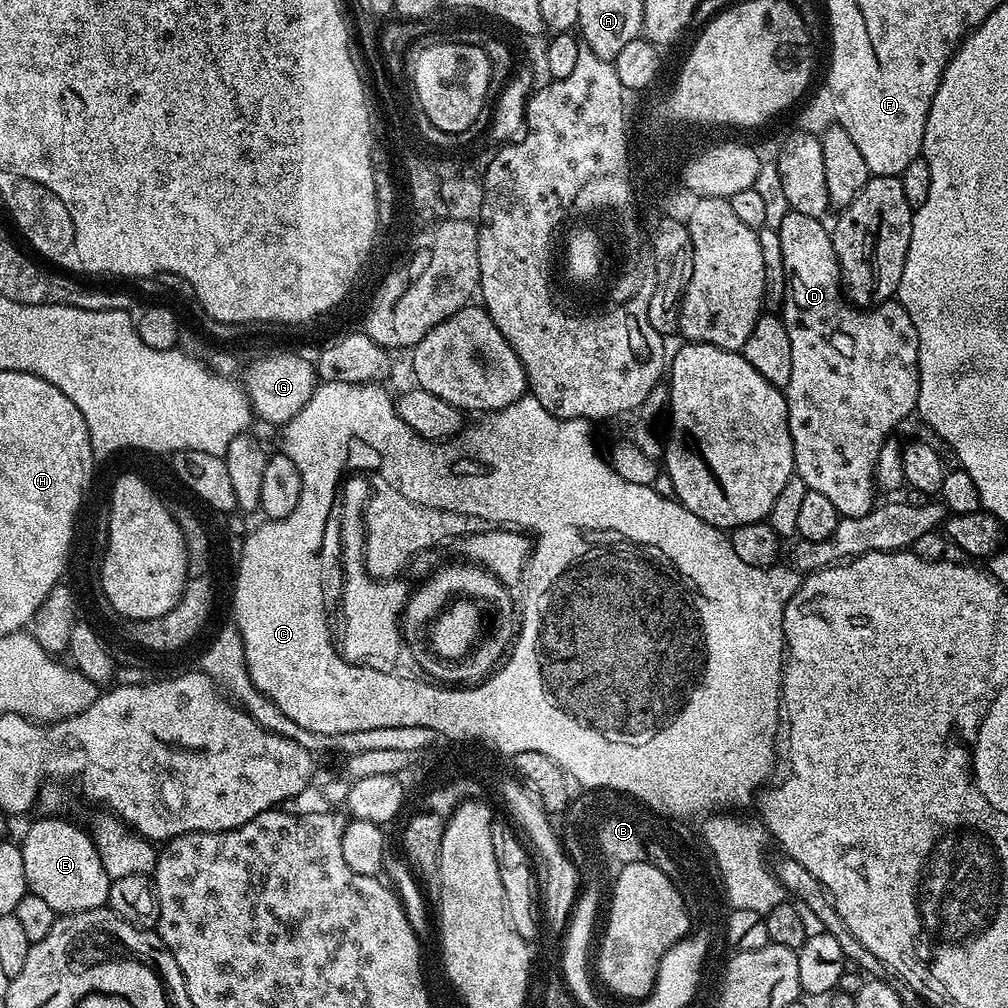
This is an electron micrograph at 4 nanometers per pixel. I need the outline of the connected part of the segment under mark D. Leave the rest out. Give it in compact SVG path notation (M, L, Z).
M785 211L785 216L778 223L780 241L782 242L782 254L784 255L784 273L786 274L786 286L784 287L784 302L782 305L782 319L786 326L786 334L790 334L790 382L786 389L788 402L788 429L794 446L794 462L796 463L795 475L806 482L810 492L817 492L840 511L841 517L865 516L872 511L874 501L872 492L877 491L876 487L876 463L878 462L878 450L882 450L885 440L893 435L892 432L908 415L916 412L918 402L918 390L920 389L920 363L918 362L918 330L910 318L910 314L895 299L886 300L877 304L871 310L861 310L853 306L846 299L842 291L840 278L840 267L838 258L834 254L831 231L824 228L824 220L815 216L798 214L797 212Z

